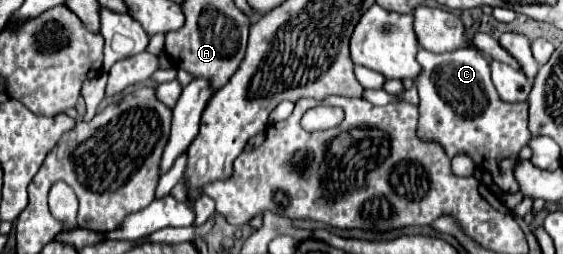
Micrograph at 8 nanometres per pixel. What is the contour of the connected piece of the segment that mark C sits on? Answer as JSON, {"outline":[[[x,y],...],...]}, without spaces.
{"outline":[[[472,47],[452,51],[448,55],[436,55],[422,49],[418,53],[418,63],[424,67],[422,77],[416,81],[420,95],[418,135],[444,145],[444,151],[450,157],[462,151],[468,153],[476,167],[492,171],[494,183],[502,191],[516,193],[518,183],[512,171],[518,163],[520,149],[530,139],[528,101],[502,101],[490,79],[488,59]]]}

